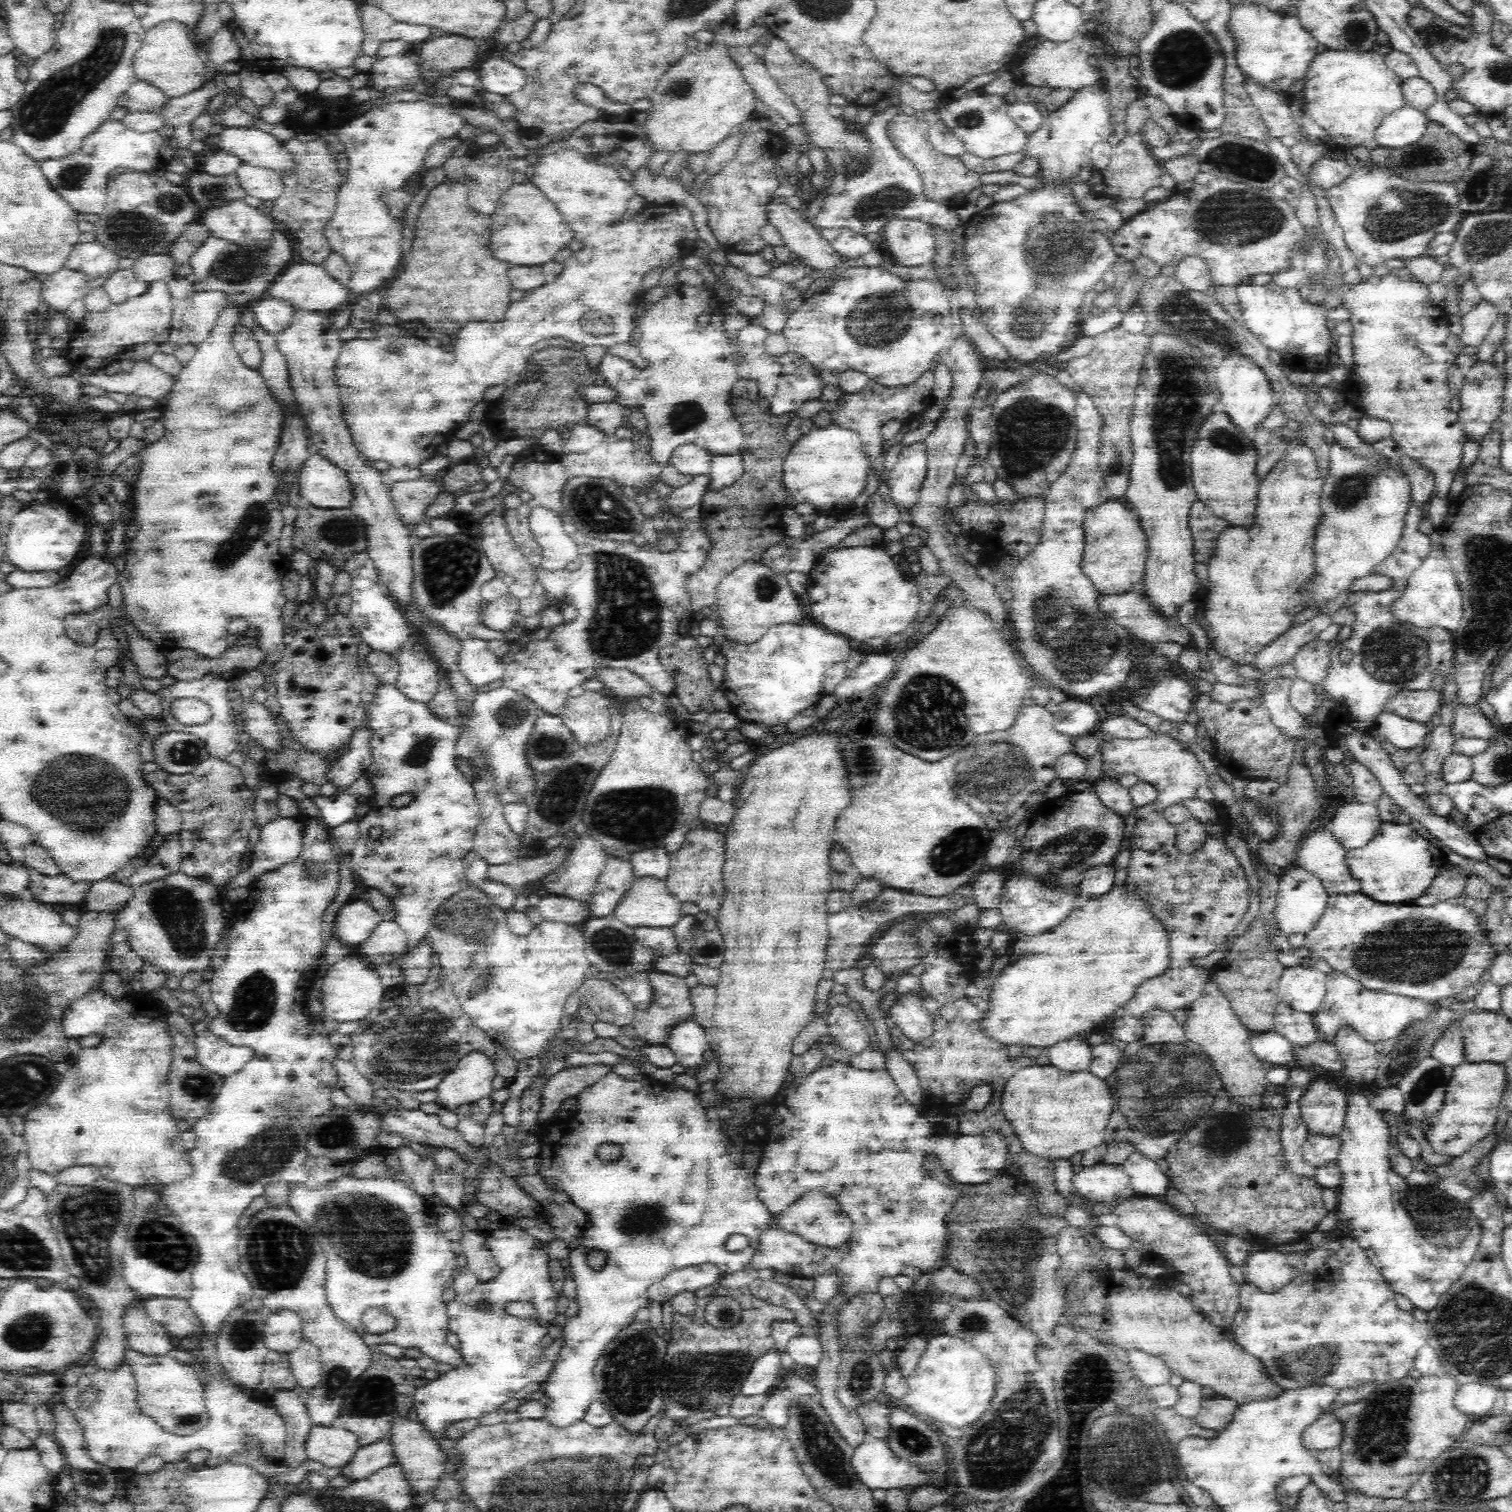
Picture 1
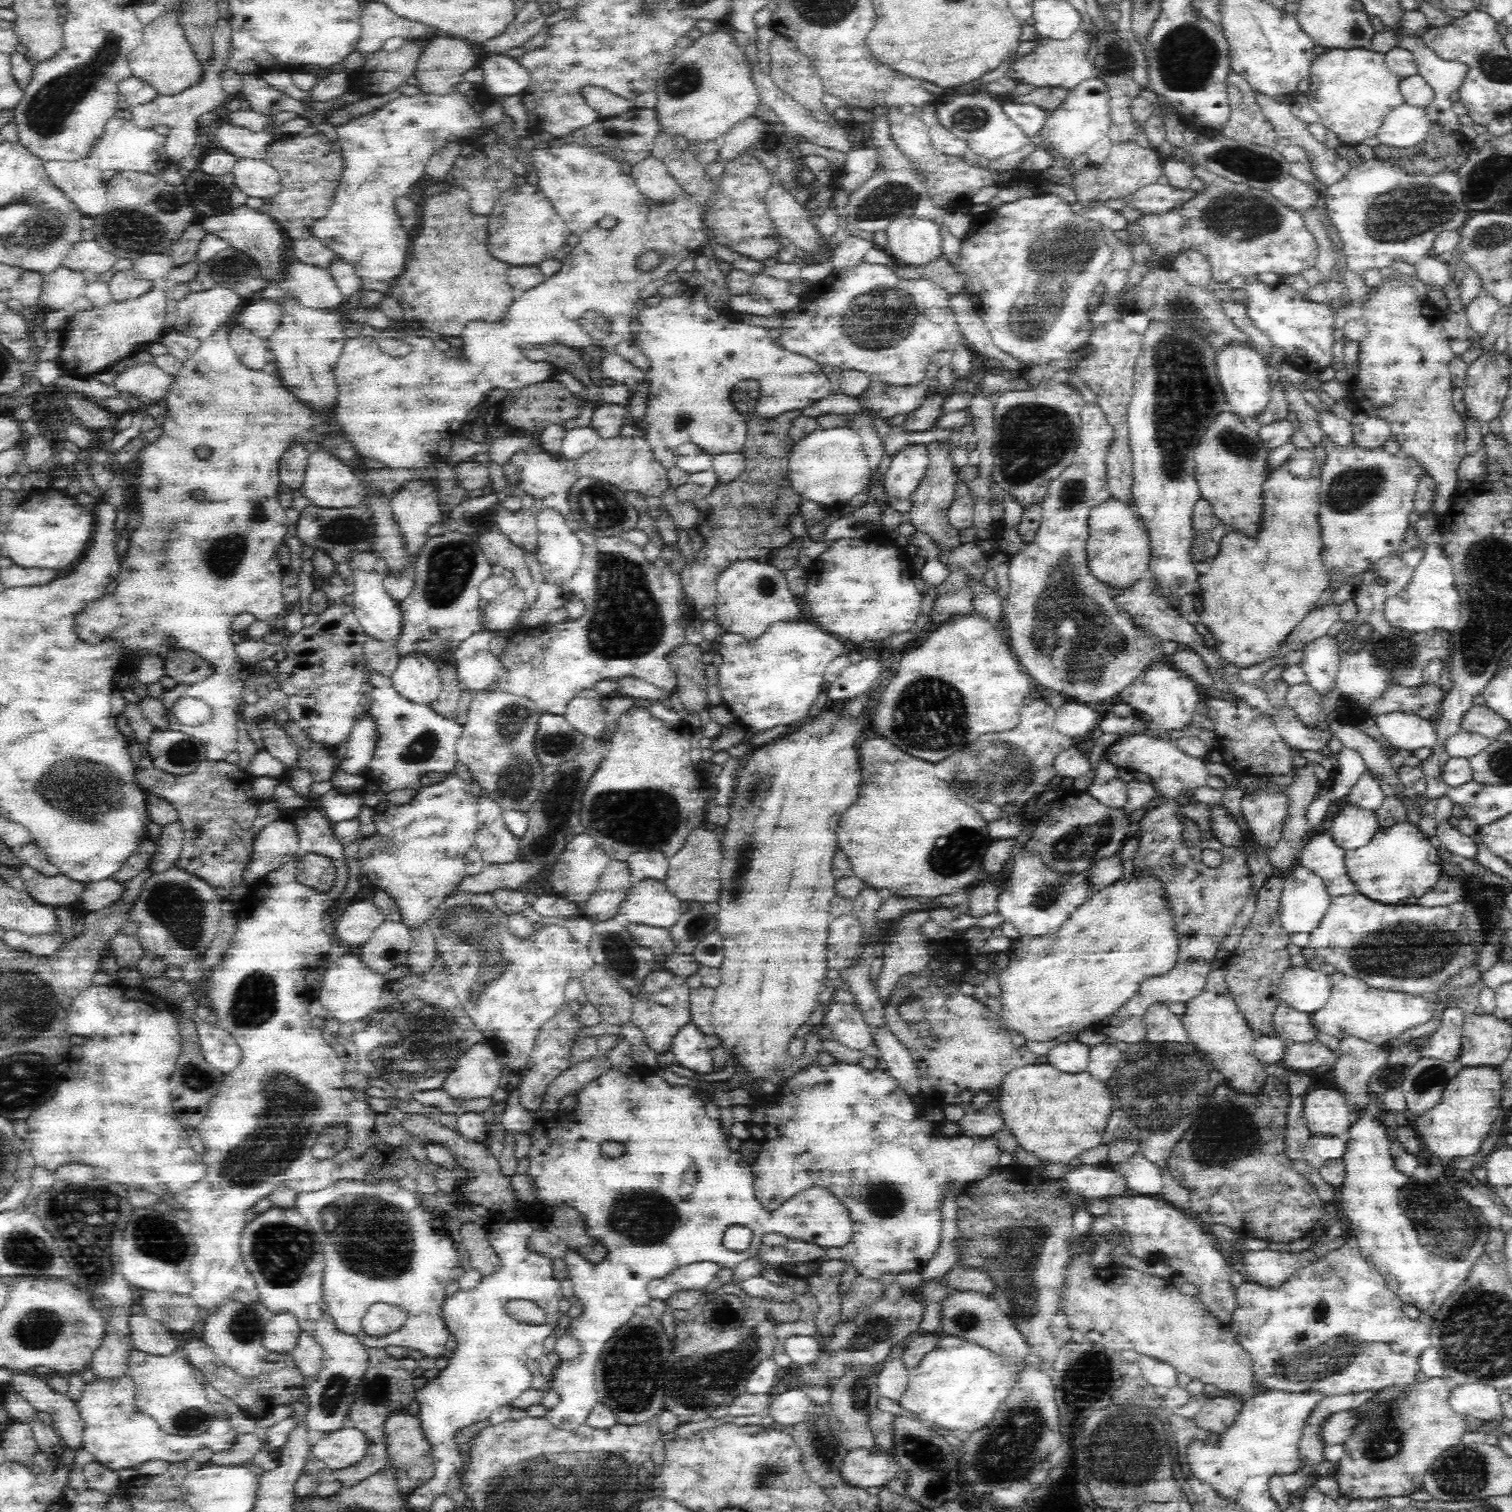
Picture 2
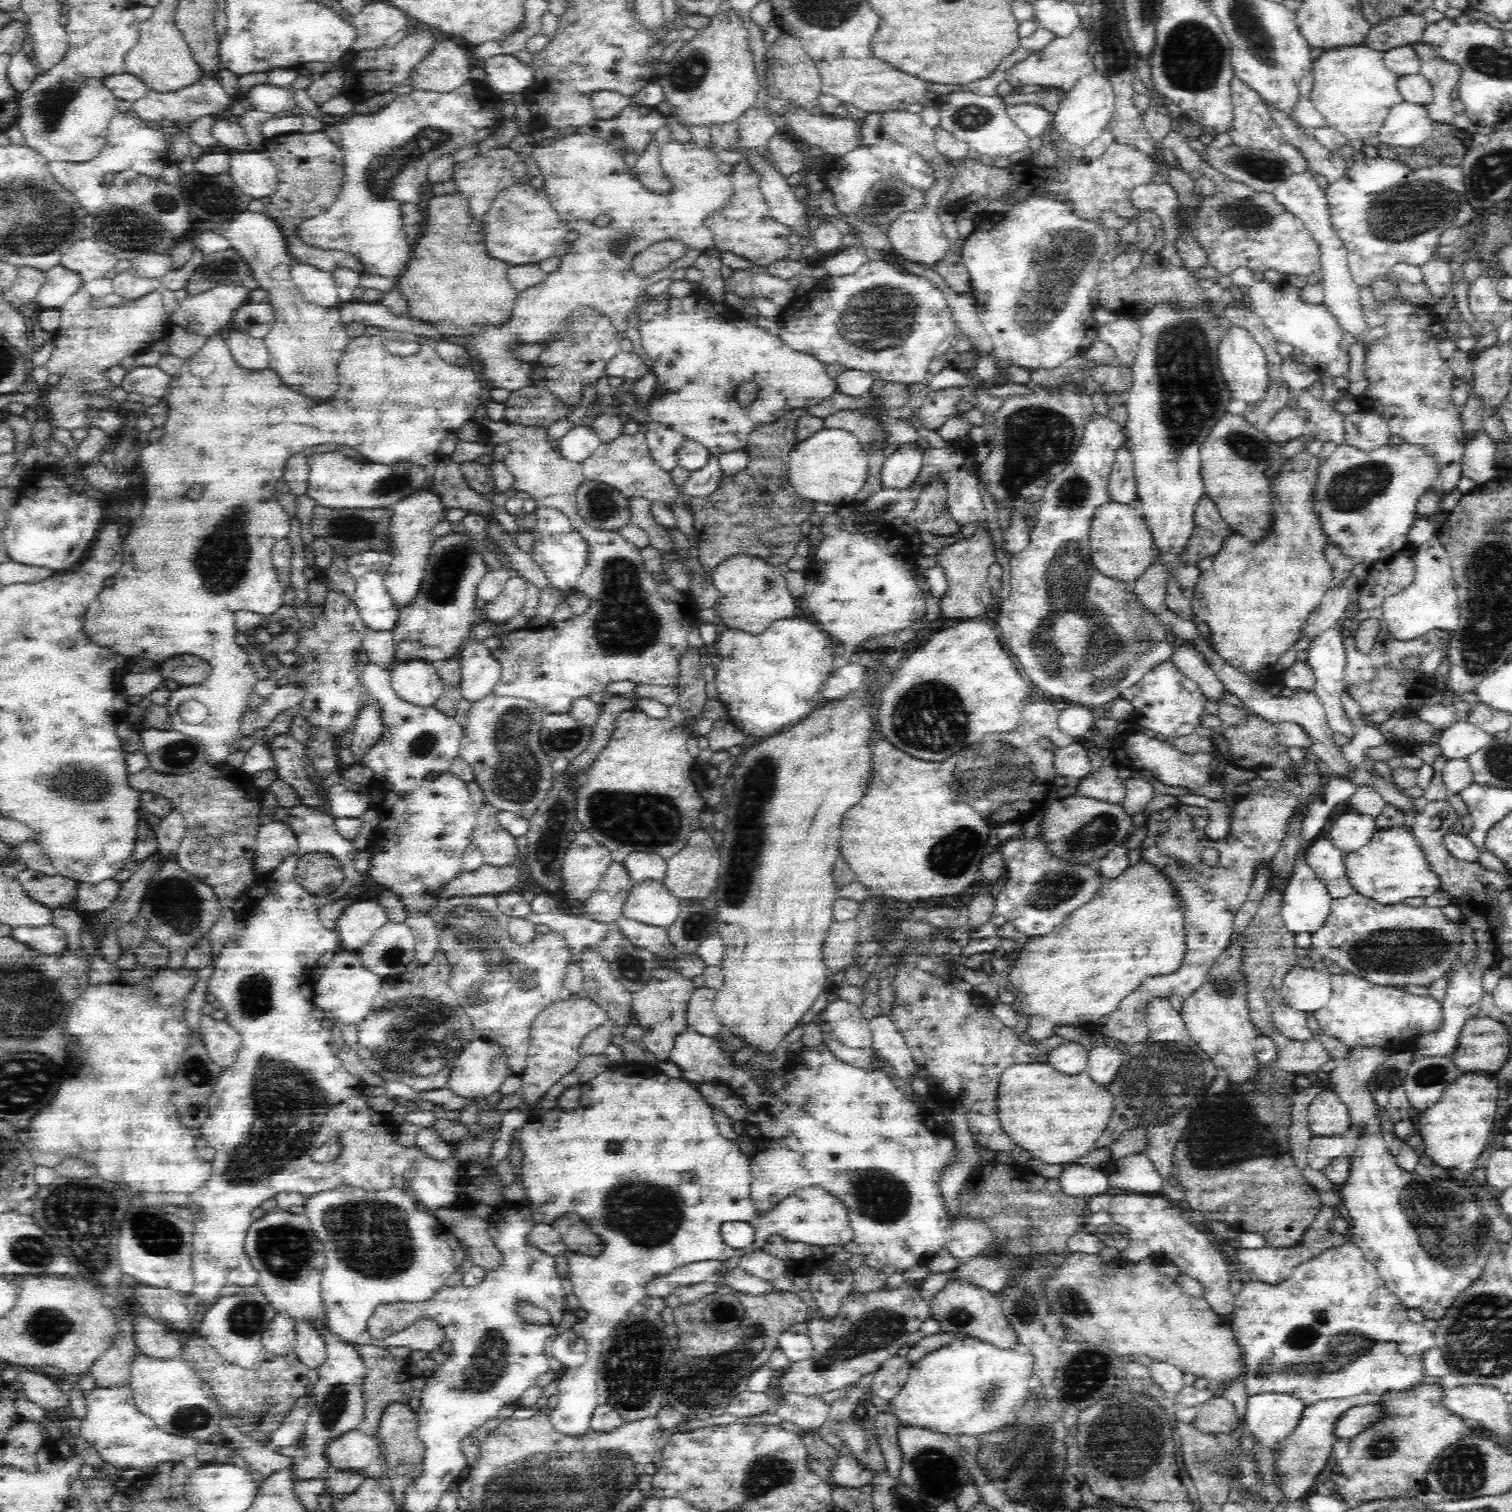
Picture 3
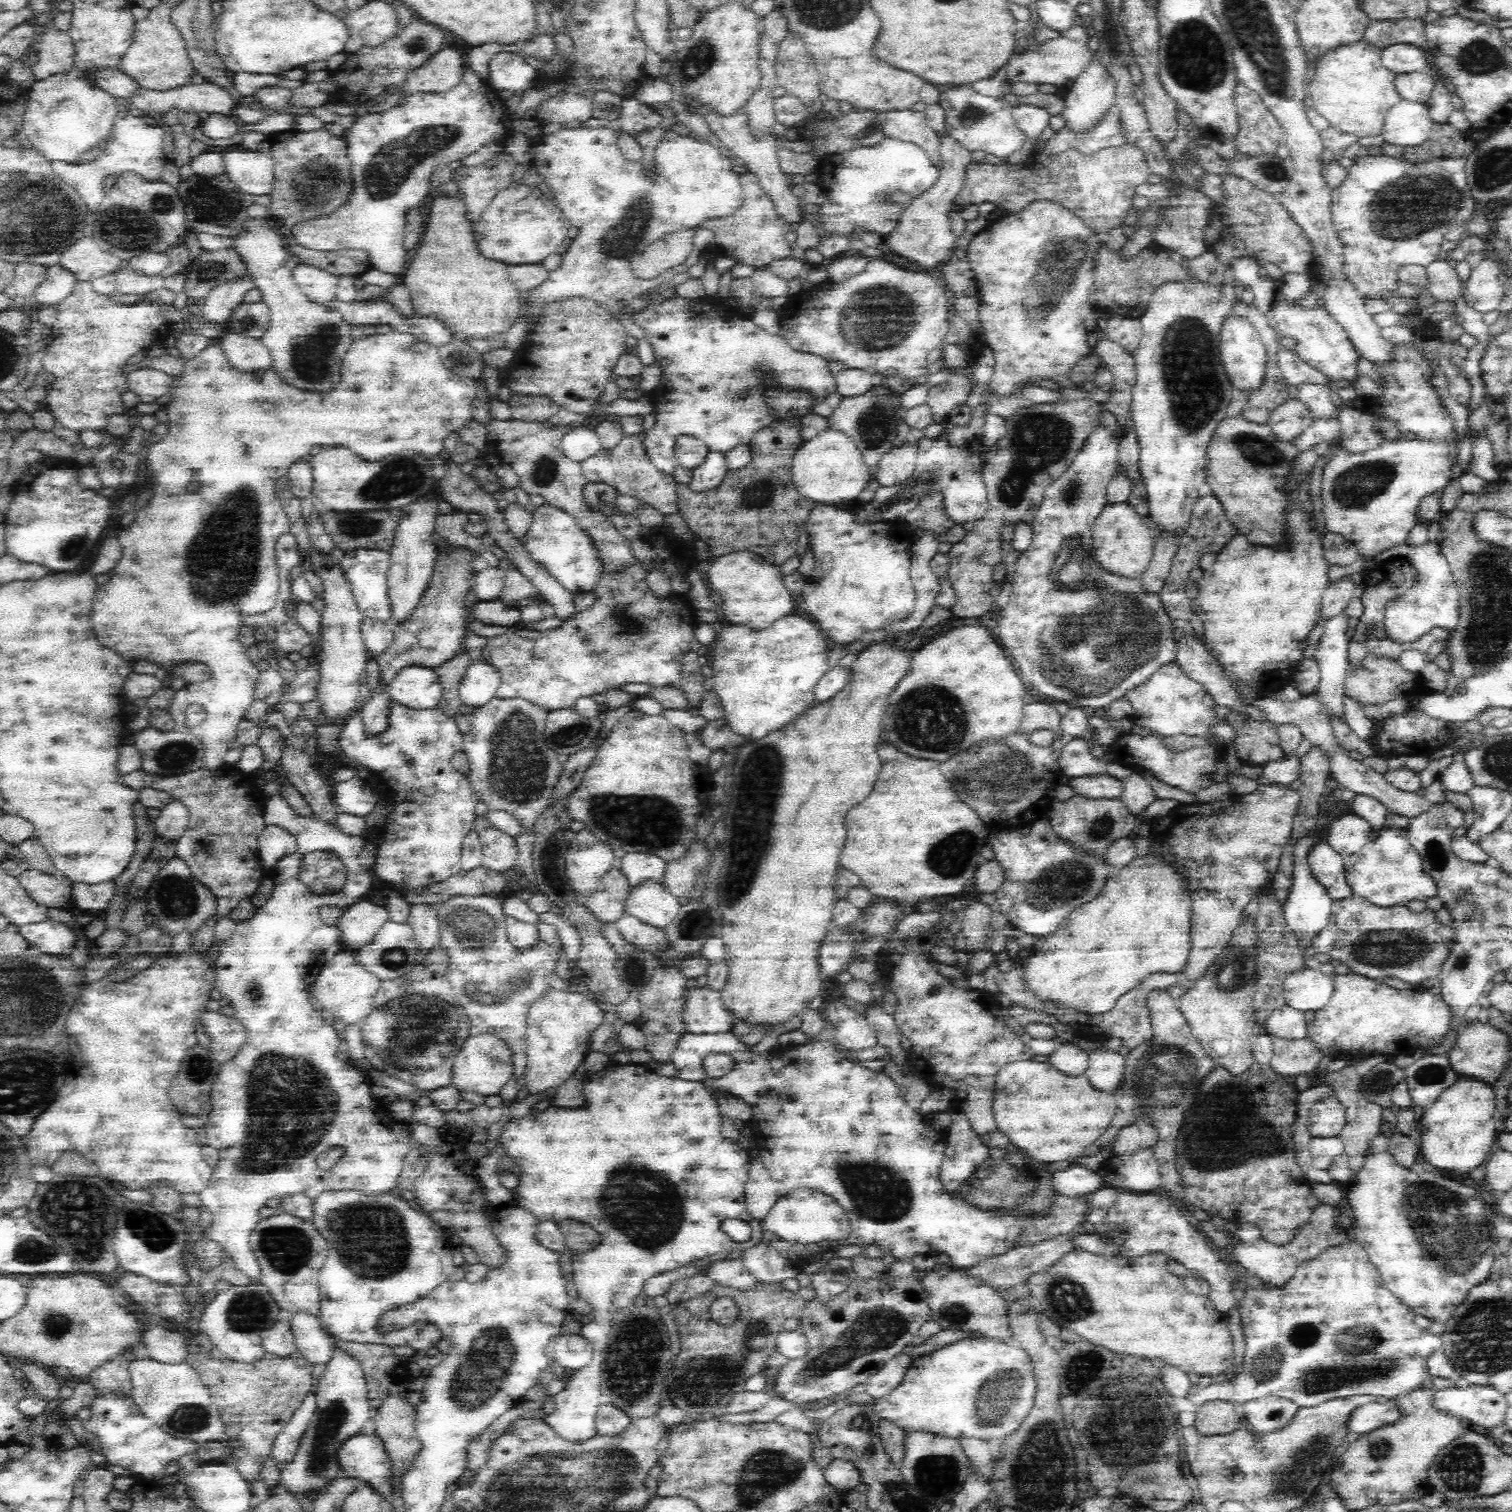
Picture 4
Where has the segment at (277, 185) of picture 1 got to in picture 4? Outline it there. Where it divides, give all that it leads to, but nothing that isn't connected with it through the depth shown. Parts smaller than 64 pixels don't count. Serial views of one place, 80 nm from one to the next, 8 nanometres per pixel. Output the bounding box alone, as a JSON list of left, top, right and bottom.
[221,147,274,194]

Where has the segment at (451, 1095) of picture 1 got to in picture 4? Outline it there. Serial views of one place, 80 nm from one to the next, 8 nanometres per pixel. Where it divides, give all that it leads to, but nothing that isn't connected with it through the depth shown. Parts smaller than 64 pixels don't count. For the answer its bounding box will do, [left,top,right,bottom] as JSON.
[451,1032,513,1096]

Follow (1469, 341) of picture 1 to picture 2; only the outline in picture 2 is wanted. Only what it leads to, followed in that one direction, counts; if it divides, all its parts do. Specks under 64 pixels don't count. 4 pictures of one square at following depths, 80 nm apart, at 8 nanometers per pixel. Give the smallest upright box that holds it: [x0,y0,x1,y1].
[1465,282,1500,336]

